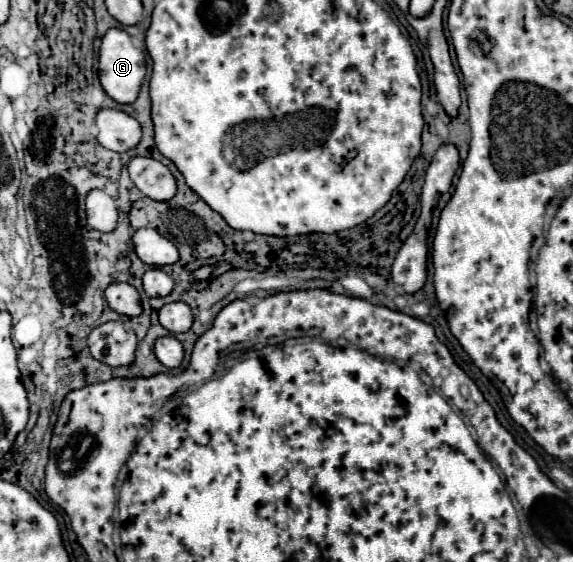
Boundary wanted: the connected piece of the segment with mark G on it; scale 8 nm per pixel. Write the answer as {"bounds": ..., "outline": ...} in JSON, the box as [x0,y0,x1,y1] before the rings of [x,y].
{"bounds":[98,27,146,105],"outline":[[[116,27],[110,29],[100,45],[100,63],[98,63],[98,71],[100,71],[100,83],[104,87],[104,91],[120,105],[130,105],[136,101],[138,93],[140,93],[140,85],[144,81],[146,75],[146,61],[144,61],[144,53],[140,49],[136,49],[132,45],[130,35]]]}

